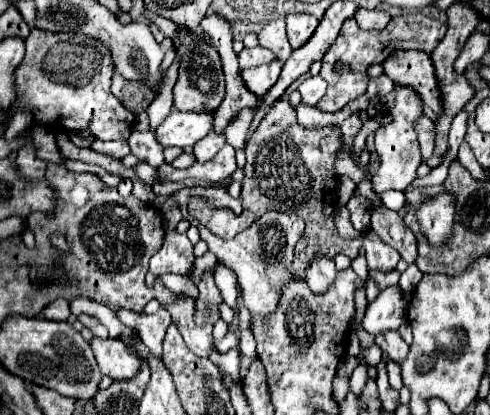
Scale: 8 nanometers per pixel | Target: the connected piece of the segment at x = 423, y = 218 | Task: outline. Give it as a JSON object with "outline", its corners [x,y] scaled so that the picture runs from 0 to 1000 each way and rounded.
{"outline":[[[898,467],[873,487],[865,487],[853,506],[853,535],[873,569],[873,578],[890,593],[898,593],[914,564],[922,559],[922,530],[927,530],[927,477],[922,467]]]}

